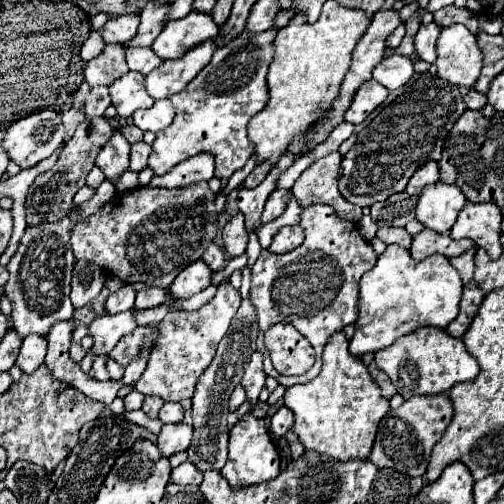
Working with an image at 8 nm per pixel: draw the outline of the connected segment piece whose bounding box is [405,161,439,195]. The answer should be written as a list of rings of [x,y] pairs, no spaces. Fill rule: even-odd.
[[[427,161],[427,165],[421,165],[417,169],[417,173],[411,177],[411,181],[407,183],[407,193],[409,195],[421,195],[421,191],[427,185],[433,185],[435,181],[439,181],[439,165],[435,161]]]

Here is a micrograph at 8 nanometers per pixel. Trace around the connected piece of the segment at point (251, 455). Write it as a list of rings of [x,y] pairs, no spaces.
[[[245,413],[229,431],[229,459],[221,469],[223,477],[229,481],[233,489],[241,489],[241,487],[269,481],[275,475],[279,475],[279,463],[281,463],[279,455],[275,451],[271,437],[267,435],[267,427],[263,419],[257,419],[255,415]]]

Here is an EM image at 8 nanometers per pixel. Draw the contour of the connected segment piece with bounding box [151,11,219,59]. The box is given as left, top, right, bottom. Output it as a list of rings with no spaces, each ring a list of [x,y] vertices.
[[[191,11],[183,19],[167,21],[157,41],[153,41],[151,49],[161,59],[177,59],[197,43],[217,35],[219,35],[219,27],[215,25],[211,15]]]

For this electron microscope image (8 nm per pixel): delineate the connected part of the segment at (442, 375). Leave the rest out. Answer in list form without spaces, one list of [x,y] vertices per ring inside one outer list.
[[[435,327],[417,329],[415,333],[401,337],[387,349],[377,351],[375,365],[389,375],[389,379],[397,387],[397,393],[403,395],[405,399],[411,399],[415,395],[445,393],[455,383],[473,381],[479,375],[477,361],[467,353],[463,341],[451,337],[443,329],[435,329]]]

